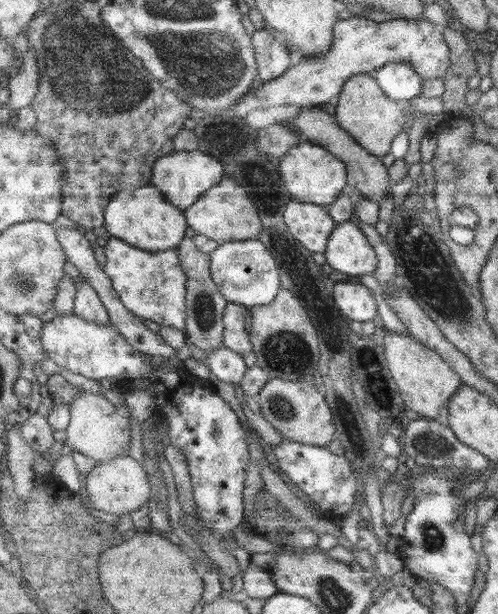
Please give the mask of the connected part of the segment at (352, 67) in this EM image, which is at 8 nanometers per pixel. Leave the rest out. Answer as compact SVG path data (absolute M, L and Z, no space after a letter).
M352 16L337 22L335 46L325 56L317 58L302 57L302 61L293 66L287 74L266 82L258 90L253 88L237 106L240 116L249 116L255 108L269 108L269 106L323 106L333 101L335 96L343 93L344 86L353 76L359 74L374 75L388 62L403 62L418 70L424 80L433 78L444 79L453 64L453 52L443 28L427 18L423 19L393 19L390 21L376 21L361 16Z

